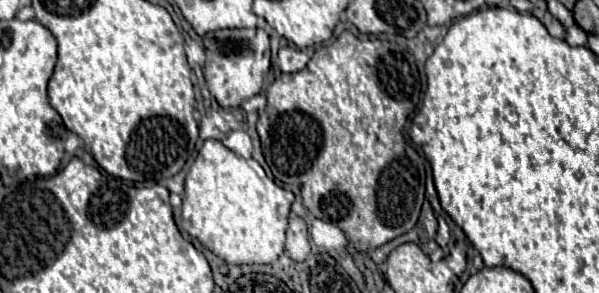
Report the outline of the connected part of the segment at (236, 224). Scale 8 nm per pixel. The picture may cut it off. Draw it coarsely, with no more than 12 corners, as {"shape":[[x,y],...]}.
{"shape":[[207,139],[183,229],[229,265],[275,263],[293,193]]}

